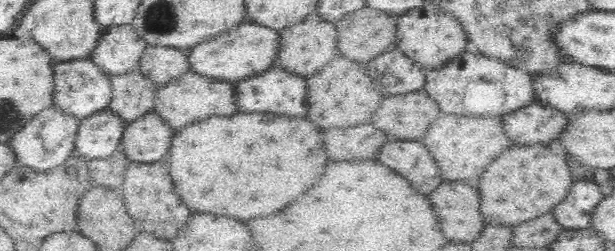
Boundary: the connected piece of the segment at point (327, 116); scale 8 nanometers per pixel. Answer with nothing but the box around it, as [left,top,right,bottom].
[306,57,382,125]

